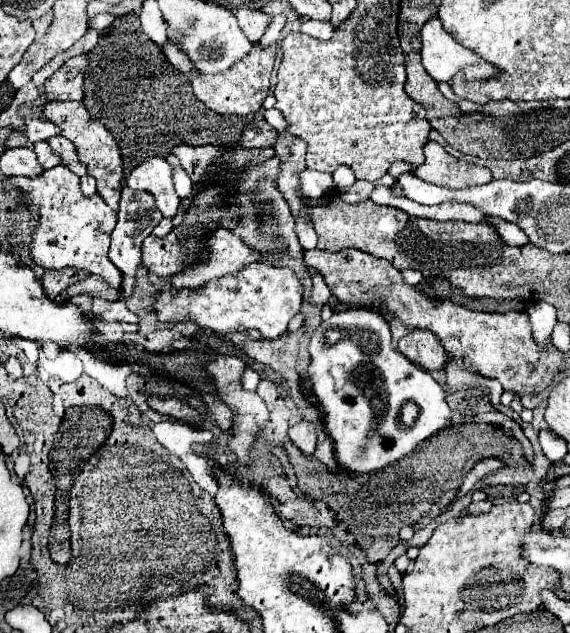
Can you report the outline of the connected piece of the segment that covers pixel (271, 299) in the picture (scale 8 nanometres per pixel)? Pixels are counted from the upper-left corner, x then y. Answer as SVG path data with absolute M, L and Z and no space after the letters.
M251 263L237 275L215 279L199 291L161 291L155 303L155 313L161 321L195 321L199 327L207 327L219 333L257 329L265 339L277 339L287 331L287 323L293 319L293 315L299 313L301 301L303 287L291 269Z

